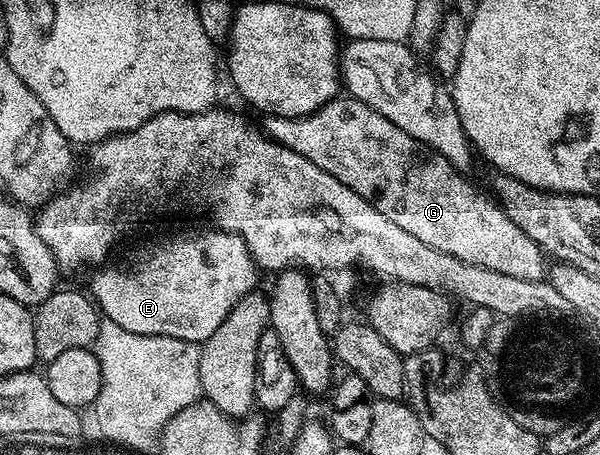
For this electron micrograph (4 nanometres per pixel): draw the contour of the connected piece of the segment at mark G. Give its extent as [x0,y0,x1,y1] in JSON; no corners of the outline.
[261,97,548,279]

